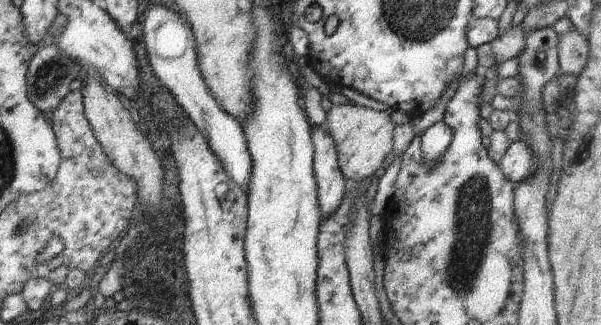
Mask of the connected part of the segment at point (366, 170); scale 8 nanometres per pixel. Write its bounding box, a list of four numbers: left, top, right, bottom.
[327,93,397,183]

